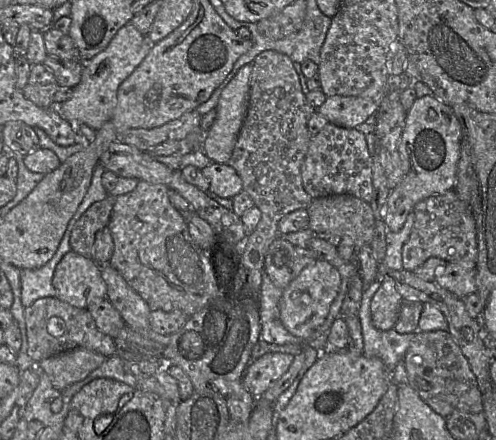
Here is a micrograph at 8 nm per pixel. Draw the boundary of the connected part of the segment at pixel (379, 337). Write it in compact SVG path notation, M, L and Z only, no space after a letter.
M374 280L363 290L357 317L362 327L363 355L380 358L388 371L392 372L399 362L403 362L413 333L399 334L393 328L389 330L375 328L371 319L370 304L380 285L380 281Z

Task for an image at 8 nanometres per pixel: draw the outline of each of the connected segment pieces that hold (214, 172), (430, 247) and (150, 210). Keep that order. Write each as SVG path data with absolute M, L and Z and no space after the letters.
M212 162L201 171L210 183L210 191L220 197L232 199L243 190L241 177L229 164Z
M454 190L428 197L418 202L412 211L415 221L411 233L402 248L403 269L413 272L431 257L446 263L456 263L465 268L476 268L476 224L470 205L460 200Z
M140 180L134 190L114 198L107 224L114 243L109 264L143 298L151 311L180 310L190 317L219 297L218 287L223 281L213 274L206 252L193 241L185 219L170 202L168 191L169 187L164 184Z

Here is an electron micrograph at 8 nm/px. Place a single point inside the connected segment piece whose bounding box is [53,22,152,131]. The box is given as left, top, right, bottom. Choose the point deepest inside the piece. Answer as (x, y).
(94, 98)

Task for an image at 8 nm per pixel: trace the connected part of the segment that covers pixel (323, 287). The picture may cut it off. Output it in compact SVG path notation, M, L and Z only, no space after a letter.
M317 258L307 265L283 290L280 301L280 319L284 327L294 336L309 339L325 321L330 306L339 292L341 277L336 267Z

